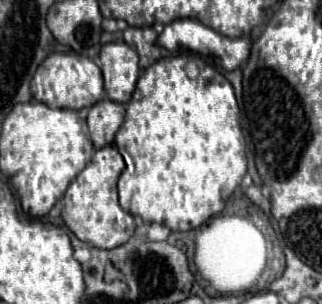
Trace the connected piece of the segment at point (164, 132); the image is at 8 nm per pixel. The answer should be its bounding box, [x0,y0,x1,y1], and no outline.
[115,54,262,242]

